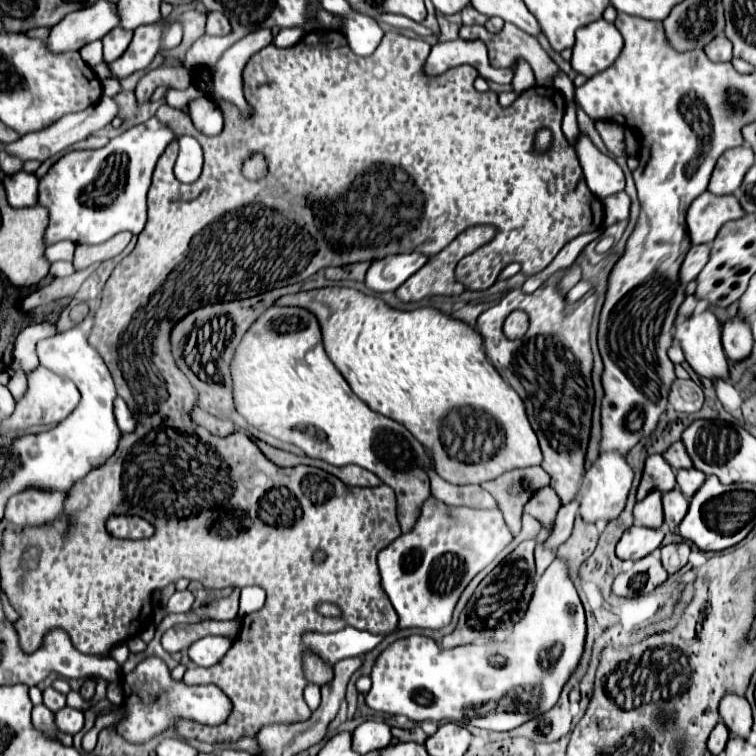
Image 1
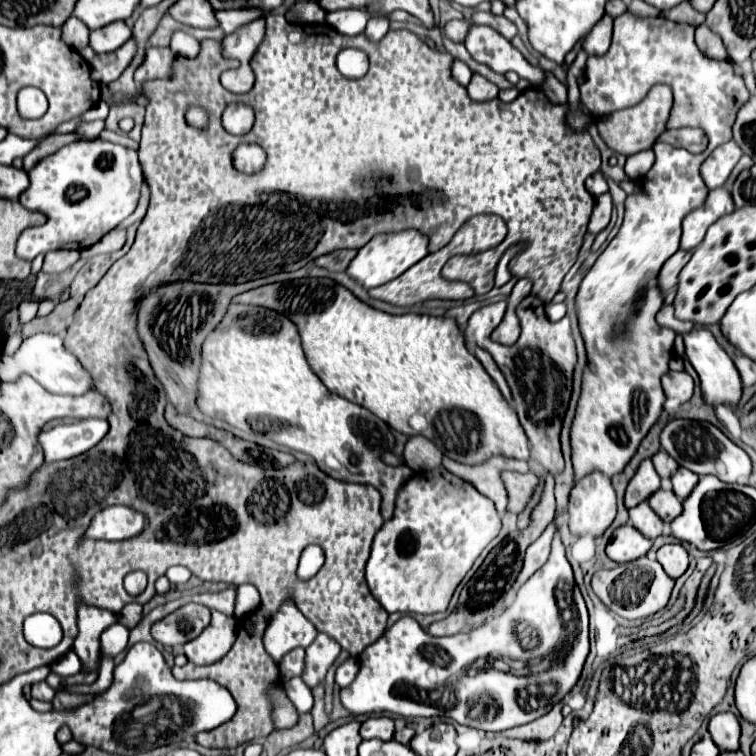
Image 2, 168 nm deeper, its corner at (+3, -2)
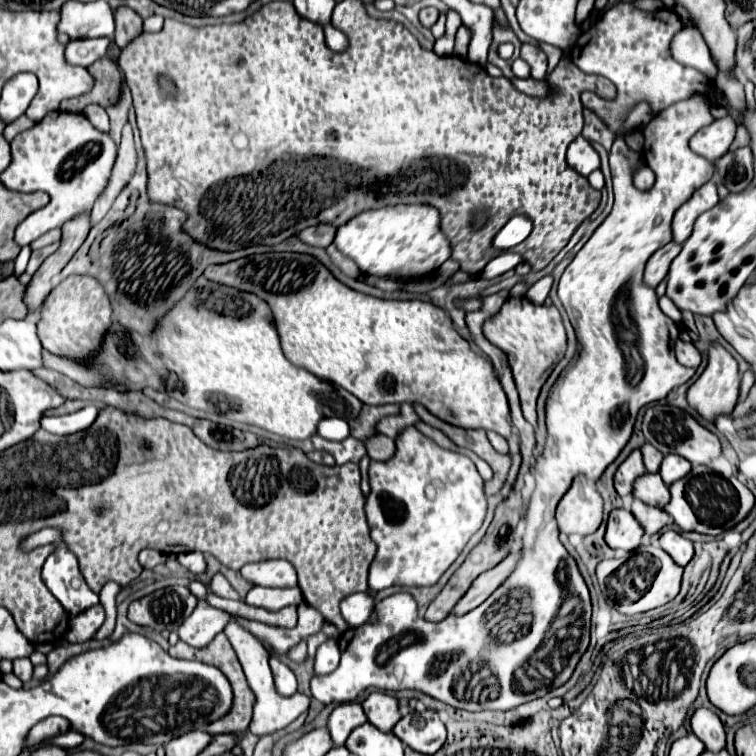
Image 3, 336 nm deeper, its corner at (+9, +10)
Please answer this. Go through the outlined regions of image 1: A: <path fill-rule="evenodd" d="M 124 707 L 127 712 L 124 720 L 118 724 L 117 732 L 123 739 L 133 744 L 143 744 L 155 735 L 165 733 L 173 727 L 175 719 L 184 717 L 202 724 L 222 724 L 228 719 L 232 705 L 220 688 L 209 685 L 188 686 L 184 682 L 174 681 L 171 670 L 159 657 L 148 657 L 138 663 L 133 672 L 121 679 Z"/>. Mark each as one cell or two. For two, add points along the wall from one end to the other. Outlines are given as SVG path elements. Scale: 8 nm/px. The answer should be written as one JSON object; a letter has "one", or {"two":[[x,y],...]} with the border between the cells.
{"A":"one"}

